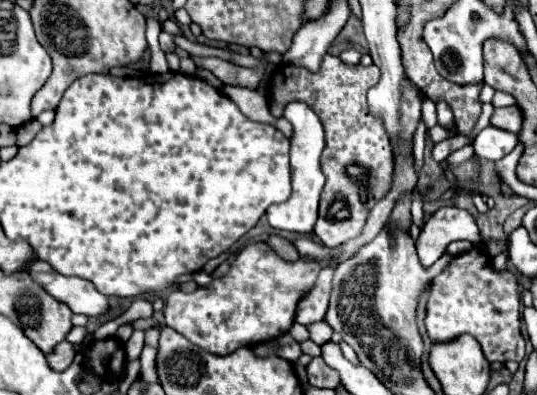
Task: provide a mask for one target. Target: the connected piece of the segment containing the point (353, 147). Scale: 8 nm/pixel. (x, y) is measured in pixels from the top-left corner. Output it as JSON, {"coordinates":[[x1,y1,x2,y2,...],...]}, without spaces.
{"coordinates":[[325,54,317,72,279,64,269,78,269,110,275,118,283,116,289,102,301,100,311,106,323,124,325,148,321,154,321,170,327,182,319,202,315,234,327,248,341,246,345,240,359,236,371,208,391,188,393,148,383,120,373,116,367,104,367,90,373,88,379,78,381,72,375,64,347,66,339,56,331,54]]}

